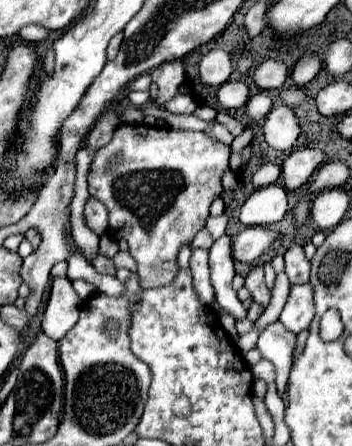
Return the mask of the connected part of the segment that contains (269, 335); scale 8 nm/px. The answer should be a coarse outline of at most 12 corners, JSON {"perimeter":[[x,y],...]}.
{"perimeter":[[280,321],[268,325],[258,351],[276,367],[284,397],[296,337]]}

